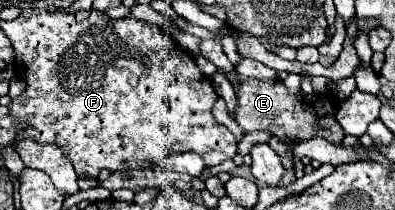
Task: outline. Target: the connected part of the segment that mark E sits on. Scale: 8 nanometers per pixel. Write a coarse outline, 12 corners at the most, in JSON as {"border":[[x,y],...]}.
{"border":[[279,78],[227,80],[245,132],[341,146],[331,94],[289,94]]}

